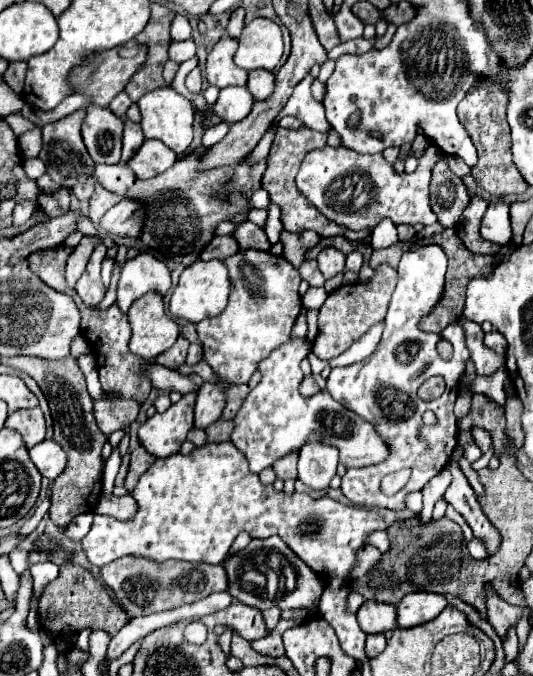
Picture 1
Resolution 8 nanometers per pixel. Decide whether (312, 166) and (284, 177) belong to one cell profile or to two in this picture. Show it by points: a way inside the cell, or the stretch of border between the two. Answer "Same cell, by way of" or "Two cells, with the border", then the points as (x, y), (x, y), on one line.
Two cells, with the border (327, 145), (308, 152), (296, 176), (298, 190), (316, 208)

